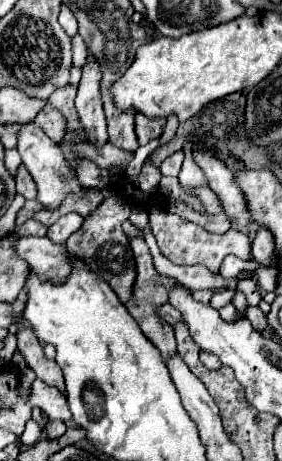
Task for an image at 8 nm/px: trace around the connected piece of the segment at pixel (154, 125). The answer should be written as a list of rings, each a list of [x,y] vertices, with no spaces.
[[[143,114],[135,116],[135,132],[137,132],[137,138],[139,138],[141,146],[145,146],[149,140],[159,138],[163,134],[163,128],[165,128],[165,120],[163,118],[149,120]]]

